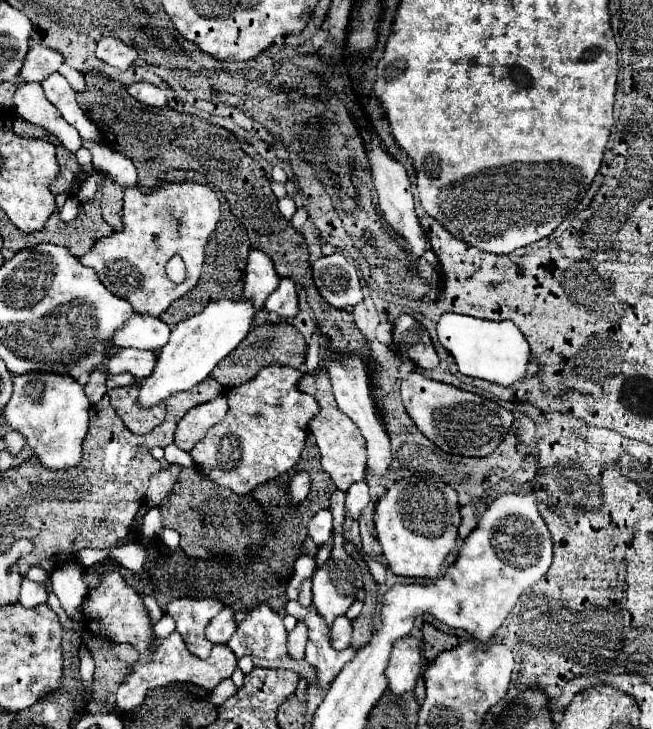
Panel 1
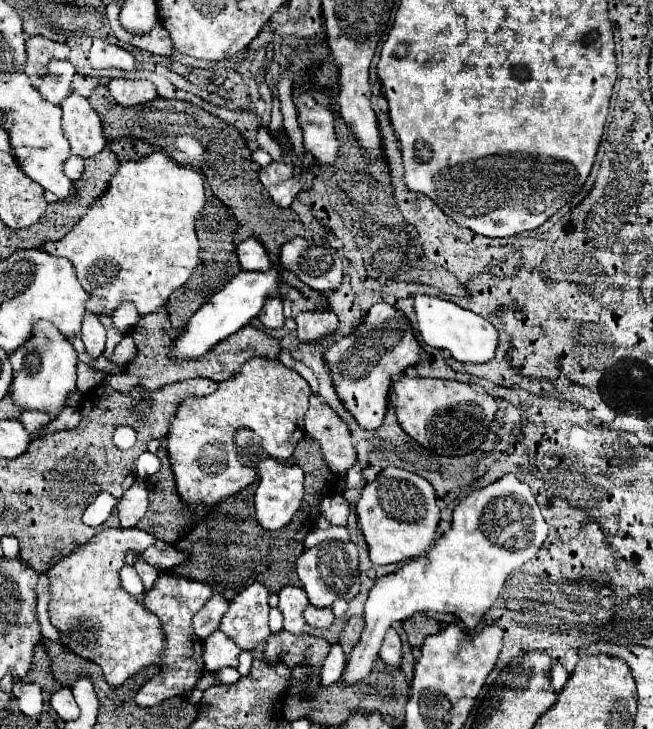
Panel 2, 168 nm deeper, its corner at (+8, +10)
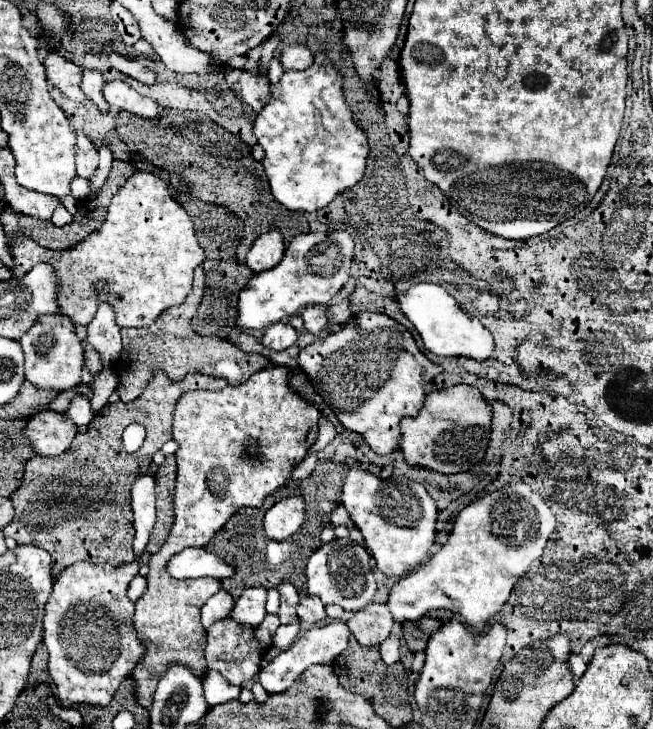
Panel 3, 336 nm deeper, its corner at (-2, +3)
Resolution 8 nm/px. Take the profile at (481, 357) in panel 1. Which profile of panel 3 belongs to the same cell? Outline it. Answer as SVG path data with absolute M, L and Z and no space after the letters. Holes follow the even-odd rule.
M418 283L404 291L398 297L402 313L414 323L418 329L424 347L440 357L452 357L452 355L464 355L474 361L486 361L494 353L494 337L492 333L476 319L466 315L456 299L444 291L444 287L434 283Z

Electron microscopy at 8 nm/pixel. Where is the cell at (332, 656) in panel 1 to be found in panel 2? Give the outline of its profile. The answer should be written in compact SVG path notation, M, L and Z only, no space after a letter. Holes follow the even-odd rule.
M284 586L278 592L278 598L280 598L278 610L284 616L284 630L288 630L292 634L302 632L302 626L306 624L302 612L308 606L306 592L302 588L296 588L296 586Z

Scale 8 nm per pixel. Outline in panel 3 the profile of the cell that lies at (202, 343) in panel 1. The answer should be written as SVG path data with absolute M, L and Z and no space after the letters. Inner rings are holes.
M346 231L296 235L284 259L276 267L256 273L240 291L236 329L266 329L284 317L296 315L296 311L302 311L306 305L328 305L350 277L352 251L354 241Z

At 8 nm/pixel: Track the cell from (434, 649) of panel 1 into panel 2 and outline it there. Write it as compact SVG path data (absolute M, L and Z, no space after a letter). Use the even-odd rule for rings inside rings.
M414 614L412 618L404 620L402 626L404 626L404 632L408 636L410 646L418 646L418 648L422 646L426 636L436 634L440 630L440 624L434 618L428 618L424 614Z

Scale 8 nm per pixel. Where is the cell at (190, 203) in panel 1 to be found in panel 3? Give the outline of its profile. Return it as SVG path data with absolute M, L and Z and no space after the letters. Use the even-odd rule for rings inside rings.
M136 171L124 187L112 197L112 203L108 207L108 217L104 225L90 235L86 235L84 241L76 243L74 247L66 251L54 251L40 247L32 239L26 239L24 235L16 233L12 239L12 257L14 277L22 277L28 273L36 263L50 263L56 267L60 277L60 295L58 305L60 311L70 317L76 325L88 325L90 319L94 319L98 303L108 303L114 307L116 323L118 327L150 327L150 323L156 321L156 317L174 305L182 305L192 289L194 269L202 265L204 261L204 249L200 247L192 219L188 211L170 195L168 183L164 183L160 177L156 177L150 171Z

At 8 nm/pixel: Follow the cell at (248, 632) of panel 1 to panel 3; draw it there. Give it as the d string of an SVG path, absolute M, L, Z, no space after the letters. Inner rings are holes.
M264 587L246 589L236 601L230 617L242 627L256 629L266 617L266 593L268 591Z

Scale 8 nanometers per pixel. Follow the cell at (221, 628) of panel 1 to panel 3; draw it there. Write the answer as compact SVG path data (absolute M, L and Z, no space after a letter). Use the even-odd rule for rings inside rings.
M220 589L216 595L212 595L208 599L208 603L202 607L202 625L204 625L204 629L208 631L218 619L226 619L230 615L232 607L234 607L234 599L224 589Z

